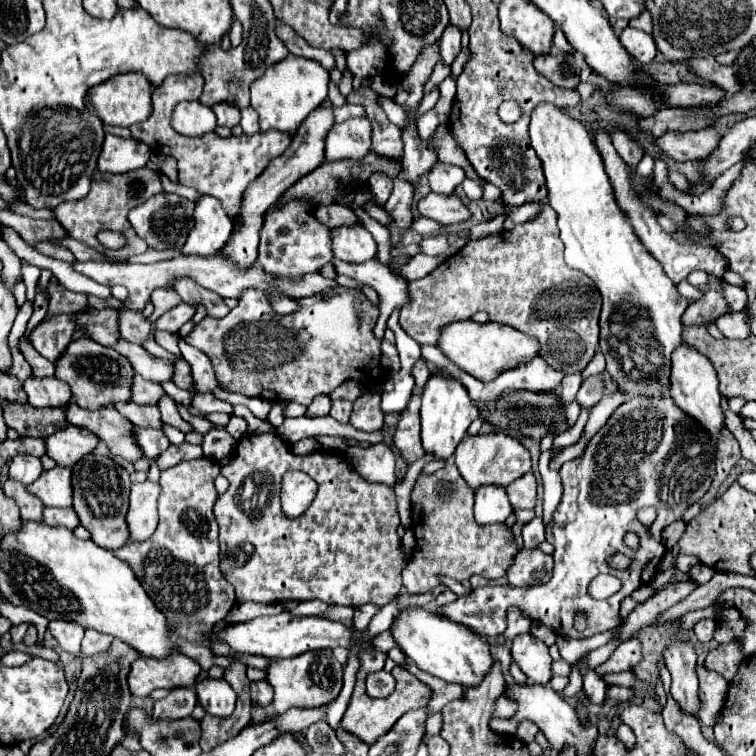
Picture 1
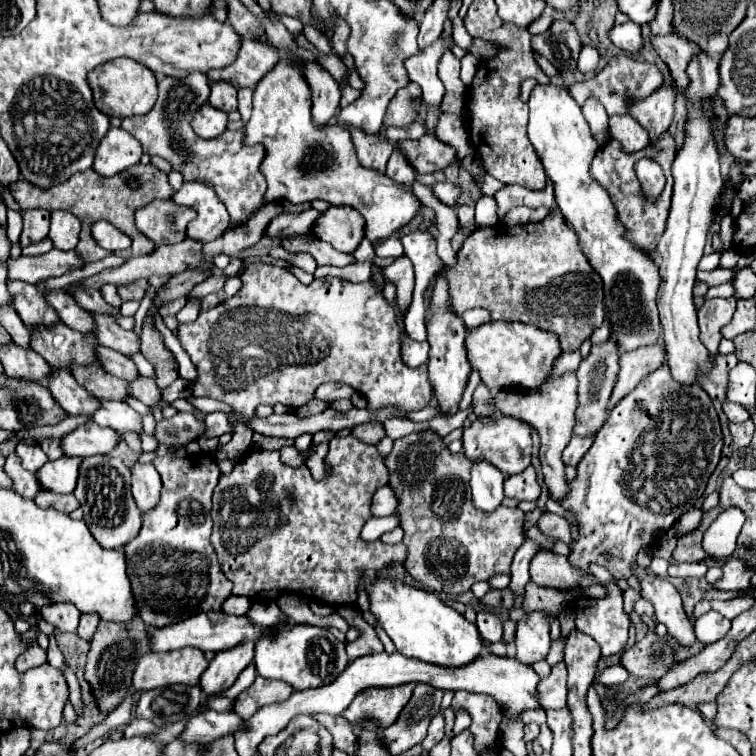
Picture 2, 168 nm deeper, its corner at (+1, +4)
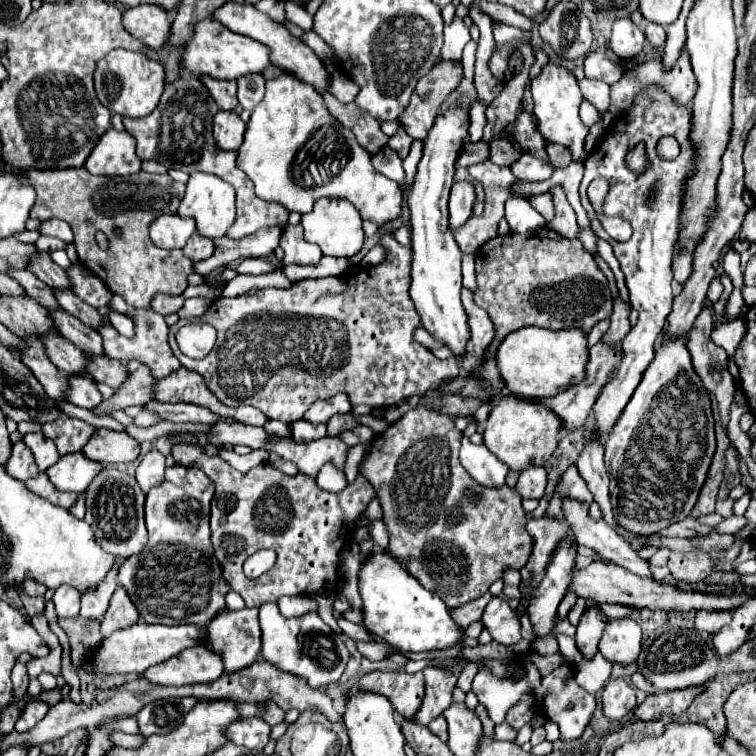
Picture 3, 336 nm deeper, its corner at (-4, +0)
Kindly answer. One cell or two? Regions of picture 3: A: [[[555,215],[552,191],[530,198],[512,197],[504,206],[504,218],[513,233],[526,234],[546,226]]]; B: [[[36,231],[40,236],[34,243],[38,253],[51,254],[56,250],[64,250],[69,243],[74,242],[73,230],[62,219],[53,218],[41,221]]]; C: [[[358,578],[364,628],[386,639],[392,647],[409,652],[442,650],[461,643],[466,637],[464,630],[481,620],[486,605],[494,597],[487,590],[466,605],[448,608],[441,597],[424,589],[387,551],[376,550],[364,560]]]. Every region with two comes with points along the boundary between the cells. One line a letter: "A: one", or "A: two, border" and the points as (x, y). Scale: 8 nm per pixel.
A: two, border (528, 198), (529, 203), (546, 221)
B: two, border (40, 236), (44, 234), (58, 236), (67, 244)
C: two, border (450, 608), (450, 616), (463, 630)

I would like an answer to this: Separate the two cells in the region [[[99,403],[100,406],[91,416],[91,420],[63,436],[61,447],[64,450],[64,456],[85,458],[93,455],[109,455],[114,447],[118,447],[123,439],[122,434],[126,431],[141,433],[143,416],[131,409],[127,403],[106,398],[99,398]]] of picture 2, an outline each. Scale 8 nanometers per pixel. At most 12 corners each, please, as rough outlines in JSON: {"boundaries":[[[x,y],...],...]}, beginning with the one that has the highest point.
{"boundaries":[[[99,398],[91,416],[121,435],[141,433],[143,416],[127,403]],[[94,420],[61,441],[64,456],[109,455],[121,433]]]}

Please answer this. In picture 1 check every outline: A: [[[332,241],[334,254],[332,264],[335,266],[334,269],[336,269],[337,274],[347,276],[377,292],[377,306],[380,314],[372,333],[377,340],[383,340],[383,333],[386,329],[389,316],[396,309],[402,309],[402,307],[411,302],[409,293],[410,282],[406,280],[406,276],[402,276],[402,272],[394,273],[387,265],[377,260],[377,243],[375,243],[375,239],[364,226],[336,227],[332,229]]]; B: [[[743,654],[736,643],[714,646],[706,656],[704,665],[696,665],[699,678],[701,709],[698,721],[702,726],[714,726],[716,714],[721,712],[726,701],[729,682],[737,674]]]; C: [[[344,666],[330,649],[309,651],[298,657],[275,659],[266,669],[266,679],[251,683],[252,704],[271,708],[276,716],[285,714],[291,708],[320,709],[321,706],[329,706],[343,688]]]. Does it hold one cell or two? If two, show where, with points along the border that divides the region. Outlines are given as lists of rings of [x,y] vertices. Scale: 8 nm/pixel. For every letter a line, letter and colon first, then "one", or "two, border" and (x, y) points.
A: two, border (334, 258), (347, 262), (362, 262), (375, 258)
B: two, border (705, 663), (707, 668), (718, 672), (728, 682)
C: two, border (265, 680), (273, 690), (271, 707)

